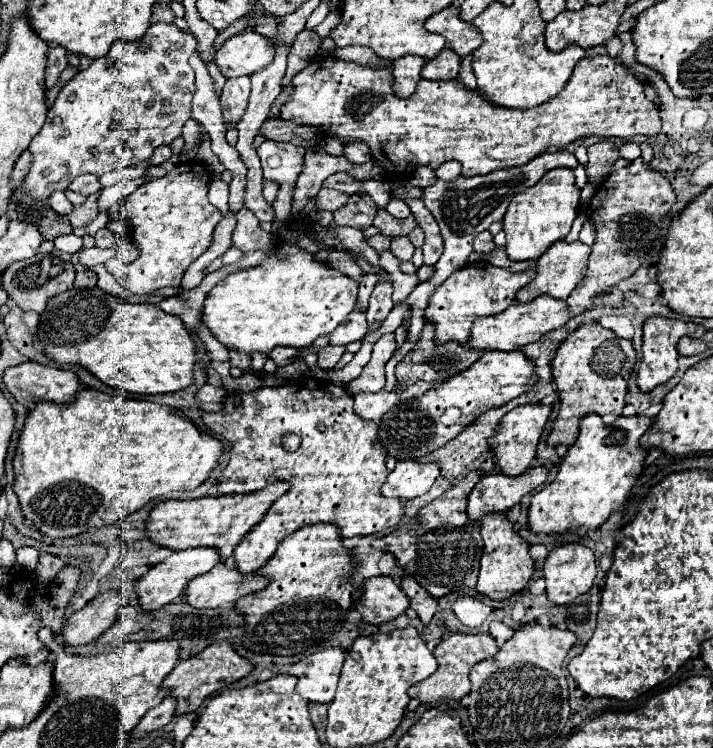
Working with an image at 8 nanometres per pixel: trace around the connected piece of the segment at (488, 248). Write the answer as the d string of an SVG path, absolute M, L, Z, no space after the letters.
M486 230L486 232L480 232L480 234L474 238L474 252L488 256L494 248L496 248L496 244L492 242L492 234L490 234L488 230Z

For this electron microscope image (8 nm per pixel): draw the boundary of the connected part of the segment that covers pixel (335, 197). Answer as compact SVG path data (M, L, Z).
M322 188L318 192L318 198L316 198L316 206L320 210L330 210L330 212L336 212L338 208L342 208L346 202L348 202L348 194L344 192L336 192L336 190L328 190L328 188Z

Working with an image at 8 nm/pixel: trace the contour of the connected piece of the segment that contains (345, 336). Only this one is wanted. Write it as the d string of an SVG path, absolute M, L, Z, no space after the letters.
M356 302L354 312L350 312L350 316L346 316L346 320L332 332L332 340L330 344L334 346L346 346L350 342L362 340L366 334L366 314L364 308Z

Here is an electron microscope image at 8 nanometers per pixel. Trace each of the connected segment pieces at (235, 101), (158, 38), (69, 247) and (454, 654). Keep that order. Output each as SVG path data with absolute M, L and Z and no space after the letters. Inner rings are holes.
M241 76L226 80L224 90L222 90L222 96L220 96L222 114L224 114L224 120L226 120L226 122L238 124L240 116L242 116L244 110L246 110L250 91L251 82L249 76Z
M152 24L146 34L140 38L140 40L134 40L134 42L114 42L110 52L98 60L94 60L86 70L80 70L58 94L54 106L50 108L48 116L46 116L46 122L42 126L42 130L32 138L30 142L30 152L34 154L34 162L32 162L32 168L30 168L30 174L24 178L22 186L24 190L38 198L38 200L46 200L52 192L56 190L66 190L74 178L82 176L82 174L94 174L94 176L102 176L110 170L116 170L116 168L128 168L128 166L136 166L138 162L144 162L152 156L154 148L162 146L162 144L170 144L172 140L176 140L180 134L182 134L182 126L184 122L190 118L190 102L192 102L192 94L194 94L194 70L190 68L188 60L190 56L196 52L196 46L198 46L198 40L194 38L192 32L188 30L180 30L178 26L174 24Z
M74 234L54 238L54 248L56 250L62 250L62 252L68 252L68 254L74 254L74 252L82 250L82 238L78 238Z
M452 634L452 636L444 638L434 648L434 656L438 660L438 670L430 678L414 684L408 690L410 698L418 698L424 704L426 702L434 702L434 700L442 700L442 698L454 698L454 700L464 698L470 692L470 678L468 678L468 674L470 674L472 666L482 662L482 660L492 658L496 652L498 652L496 640L490 634Z

